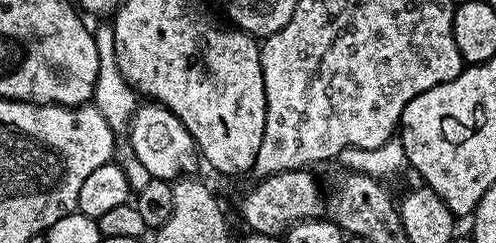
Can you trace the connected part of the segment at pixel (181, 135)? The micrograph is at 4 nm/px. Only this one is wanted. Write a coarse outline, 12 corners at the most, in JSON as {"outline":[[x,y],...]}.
{"outline":[[139,104],[126,137],[149,177],[193,174],[200,157],[163,105]]}

